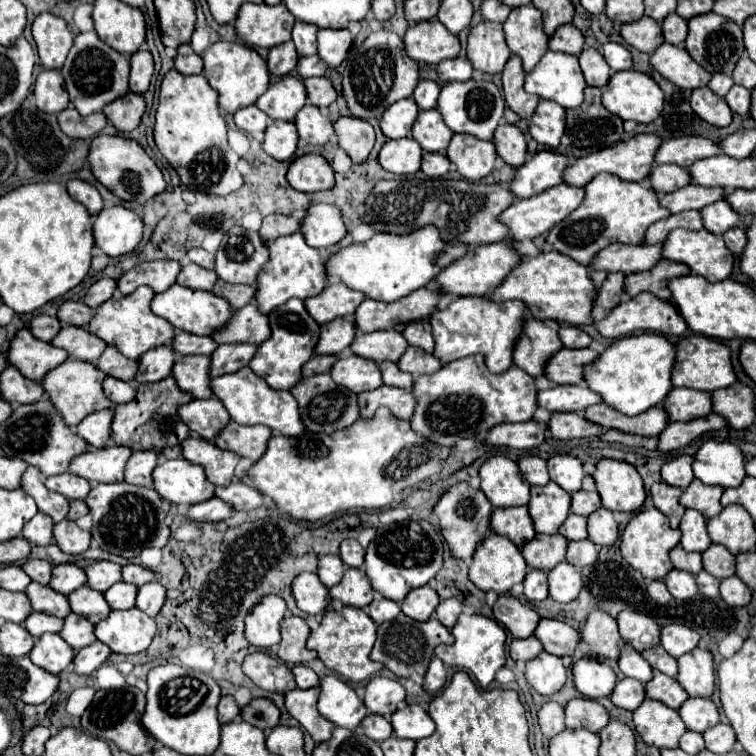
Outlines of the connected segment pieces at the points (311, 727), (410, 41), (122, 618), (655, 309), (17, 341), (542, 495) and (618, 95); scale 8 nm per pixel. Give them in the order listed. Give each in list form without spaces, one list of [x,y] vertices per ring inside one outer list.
[[[320,686],[308,690],[294,688],[292,692],[286,694],[286,710],[302,724],[302,728],[312,736],[316,744],[326,742],[334,730],[332,722],[322,718],[316,708],[318,694],[320,694]]]
[[[426,20],[412,24],[404,36],[406,54],[416,62],[438,64],[448,58],[456,58],[460,52],[458,36],[450,34],[442,22]]]
[[[138,608],[112,610],[106,620],[94,626],[94,634],[114,654],[138,654],[150,646],[156,622]]]
[[[638,294],[622,304],[618,304],[604,320],[594,322],[596,330],[606,336],[606,338],[622,338],[628,334],[634,334],[634,330],[646,330],[646,332],[656,332],[662,336],[682,336],[686,330],[686,322],[684,318],[680,318],[680,312],[670,304],[664,302],[660,298],[656,298],[654,294]]]
[[[28,328],[16,332],[6,354],[8,364],[16,366],[26,378],[32,378],[34,382],[40,382],[48,370],[52,370],[66,358],[68,354],[62,348],[34,338]]]
[[[548,482],[546,486],[532,486],[530,492],[532,498],[528,502],[528,510],[536,532],[556,534],[558,526],[570,514],[570,494],[564,492],[556,482]]]
[[[624,70],[614,72],[602,88],[602,104],[622,120],[648,124],[662,114],[664,92],[648,74]]]

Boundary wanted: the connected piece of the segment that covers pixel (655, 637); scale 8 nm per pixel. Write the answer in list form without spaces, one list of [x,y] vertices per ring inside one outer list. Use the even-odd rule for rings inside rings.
[[[624,610],[618,614],[620,634],[626,644],[636,648],[638,652],[648,650],[660,642],[660,626],[646,614],[638,614],[634,610]],[[640,646],[640,648],[638,648]],[[648,646],[648,648],[644,648]]]

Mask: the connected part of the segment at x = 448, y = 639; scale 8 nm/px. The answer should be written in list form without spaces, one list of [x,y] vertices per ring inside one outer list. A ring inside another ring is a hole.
[[[400,614],[396,620],[384,622],[378,626],[378,640],[372,648],[370,658],[376,662],[382,662],[398,678],[410,678],[412,674],[422,676],[428,670],[430,658],[438,644],[452,644],[452,634],[444,624],[436,620],[436,616],[432,616],[428,622],[416,622]]]

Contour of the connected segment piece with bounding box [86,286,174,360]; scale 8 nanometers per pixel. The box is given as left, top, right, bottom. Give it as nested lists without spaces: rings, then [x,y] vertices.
[[[140,286],[136,292],[128,296],[118,296],[118,298],[112,296],[108,302],[102,302],[102,306],[94,310],[94,318],[92,322],[88,322],[86,330],[102,338],[108,346],[116,346],[118,352],[130,360],[140,358],[144,352],[156,346],[172,344],[174,326],[150,310],[152,298],[154,298],[154,290],[148,286]]]

